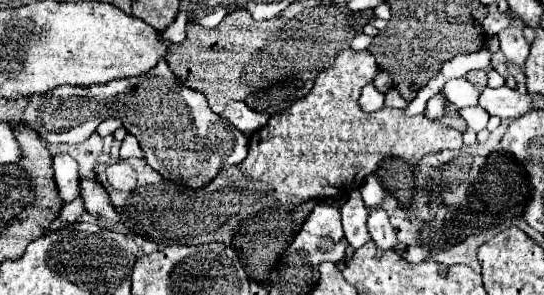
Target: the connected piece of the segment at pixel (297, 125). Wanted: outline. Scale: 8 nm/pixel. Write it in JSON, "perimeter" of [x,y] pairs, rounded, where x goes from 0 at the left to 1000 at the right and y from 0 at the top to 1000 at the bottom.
{"perimeter":[[[631,166],[616,214],[590,241],[579,261],[572,315],[542,342],[524,383],[502,390],[494,417],[469,444],[458,464],[458,525],[447,553],[414,566],[392,620],[369,641],[344,641],[300,607],[285,573],[267,559],[267,539],[222,539],[215,553],[178,559],[175,614],[197,634],[211,715],[222,729],[222,749],[244,790],[270,803],[289,831],[369,831],[369,824],[414,824],[425,831],[428,783],[439,749],[469,729],[472,715],[494,702],[528,702],[553,695],[568,675],[608,675],[619,661],[638,661],[667,627],[667,607],[697,573],[704,539],[733,532],[744,546],[774,546],[781,525],[811,519],[818,505],[847,505],[851,451],[829,431],[818,431],[807,410],[789,410],[781,390],[752,397],[733,369],[700,369],[693,383],[667,383],[656,336],[667,288],[682,281],[693,247],[689,193],[678,173],[645,173]]]}

